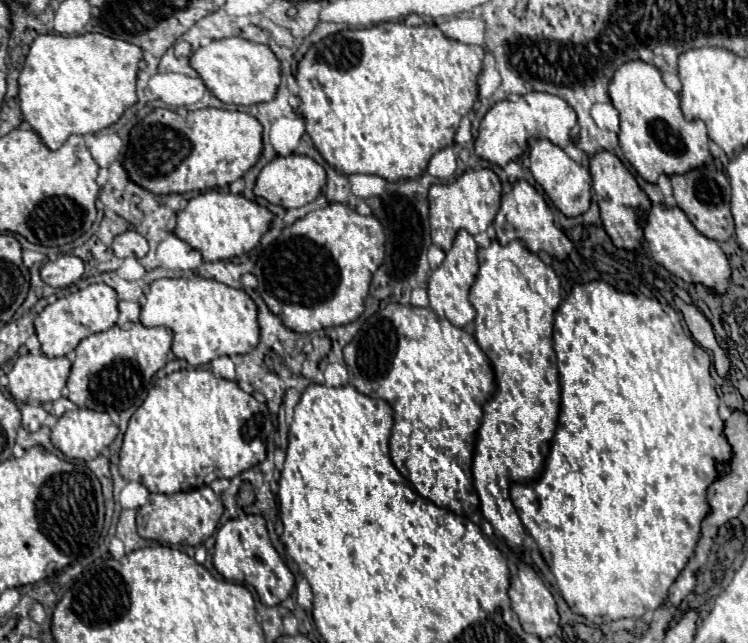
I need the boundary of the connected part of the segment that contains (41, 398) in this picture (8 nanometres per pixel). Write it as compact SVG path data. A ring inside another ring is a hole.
M24 354L8 374L8 390L17 402L54 402L66 388L72 362L44 354Z

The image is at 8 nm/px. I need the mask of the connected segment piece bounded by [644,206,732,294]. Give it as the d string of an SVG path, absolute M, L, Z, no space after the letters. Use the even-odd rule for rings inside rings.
M652 206L646 228L644 228L646 242L652 250L652 258L662 264L668 272L674 276L682 278L684 282L692 284L702 284L708 292L712 294L726 294L730 288L730 278L732 278L732 268L718 246L718 242L702 236L688 216L680 208L662 208L662 206Z

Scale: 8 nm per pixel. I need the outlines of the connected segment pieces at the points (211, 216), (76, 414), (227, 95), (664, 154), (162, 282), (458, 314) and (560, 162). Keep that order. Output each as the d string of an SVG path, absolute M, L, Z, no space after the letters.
M208 190L194 196L184 210L178 214L174 234L196 248L206 262L238 258L254 250L260 238L270 230L274 214L242 194L230 194L220 190Z
M78 408L58 418L52 428L52 444L62 450L64 456L88 462L100 456L100 452L114 442L118 432L118 426L106 412Z
M244 38L214 40L212 44L198 48L190 56L190 64L216 98L236 106L250 106L274 100L282 80L282 64L270 50L270 46Z
M632 60L620 66L610 82L610 98L620 112L620 148L624 158L646 180L656 184L658 174L674 176L714 162L708 148L708 132L702 120L686 122L680 98L664 84L662 74L652 64Z
M160 278L146 292L140 322L144 326L166 326L174 332L172 352L192 366L210 364L216 356L248 354L260 342L260 324L256 324L258 306L242 290L210 278Z
M460 230L452 250L446 252L446 260L442 262L440 268L436 268L428 280L428 298L430 298L430 308L436 310L436 314L440 318L448 318L454 326L464 328L466 324L474 322L476 318L476 310L468 300L468 292L476 280L478 274L478 244L474 240L474 236L470 236L468 232Z
M548 138L536 140L530 146L530 170L534 180L544 188L544 192L550 196L554 206L564 216L580 216L590 208L592 200L592 178L586 168L576 164L562 148L552 144Z

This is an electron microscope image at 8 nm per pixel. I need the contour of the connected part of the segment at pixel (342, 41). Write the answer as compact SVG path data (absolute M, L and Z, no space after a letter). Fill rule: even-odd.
M401 21L386 22L386 24L372 26L372 28L362 28L362 30L346 28L346 30L338 32L336 36L332 34L332 36L324 38L322 42L314 44L306 52L302 62L298 64L296 82L298 82L298 88L300 88L298 96L300 96L300 102L302 102L298 112L302 110L302 114L304 114L306 132L312 138L316 150L336 170L340 170L344 174L378 174L388 182L396 182L396 180L402 180L402 178L418 178L418 176L424 174L424 170L428 166L428 156L432 156L432 152L436 152L436 148L454 146L454 134L458 130L458 124L460 124L462 116L466 116L468 112L474 110L474 104L478 102L478 76L482 72L484 56L486 56L486 50L482 46L468 46L468 44L460 44L458 40L450 40L434 24L406 26Z

